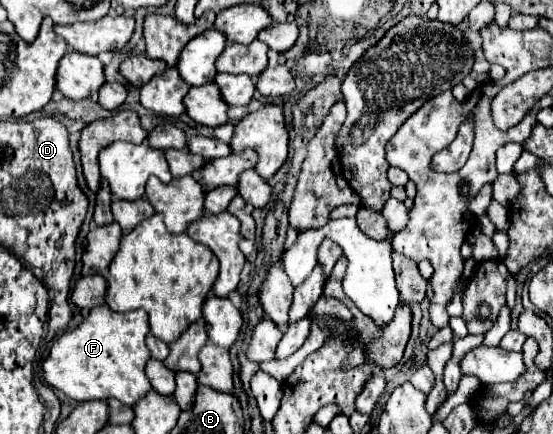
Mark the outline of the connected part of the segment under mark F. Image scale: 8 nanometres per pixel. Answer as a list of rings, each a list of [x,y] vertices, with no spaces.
[[[98,305],[88,311],[88,317],[76,329],[62,333],[54,341],[48,359],[42,363],[44,379],[52,389],[66,393],[74,401],[106,401],[114,397],[124,405],[132,405],[152,389],[144,373],[144,363],[150,357],[144,343],[148,333],[148,313],[144,309],[116,313],[108,305]]]

